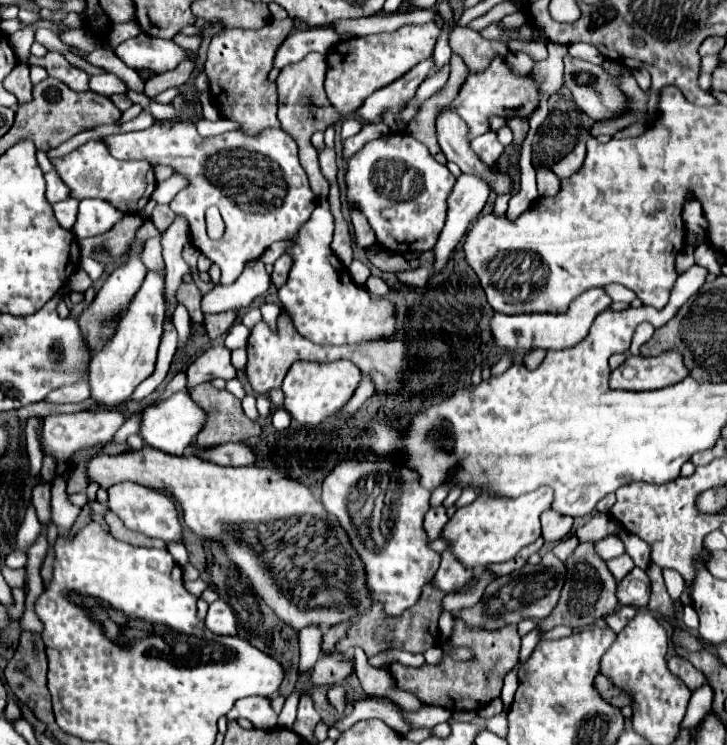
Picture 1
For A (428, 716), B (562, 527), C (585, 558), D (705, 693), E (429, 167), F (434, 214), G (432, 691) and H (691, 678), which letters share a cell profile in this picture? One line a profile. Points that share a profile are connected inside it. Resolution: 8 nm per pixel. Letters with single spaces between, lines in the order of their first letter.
A
B
C
D
E F
G
H

